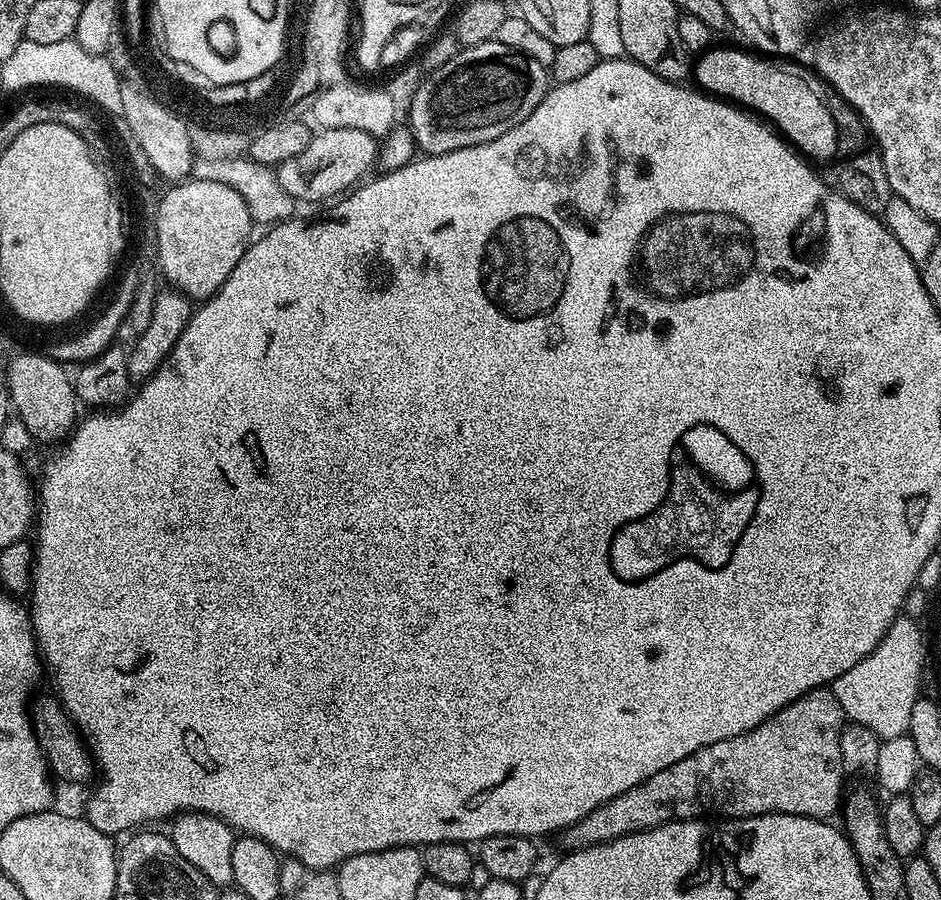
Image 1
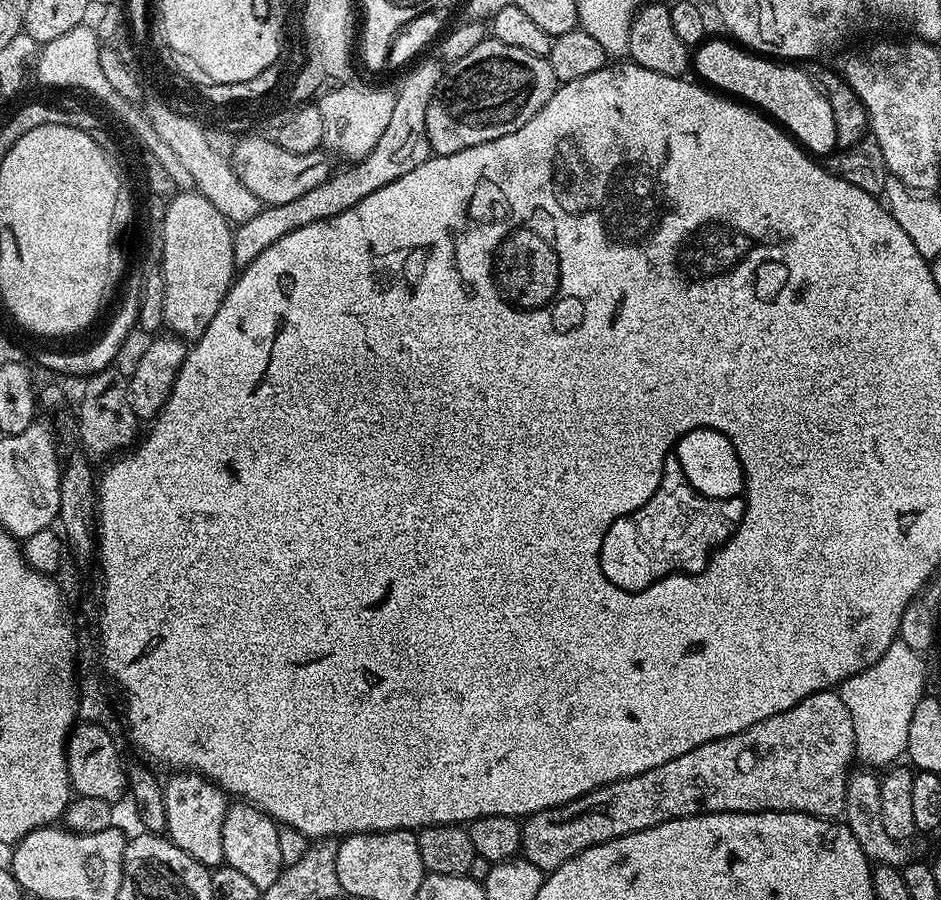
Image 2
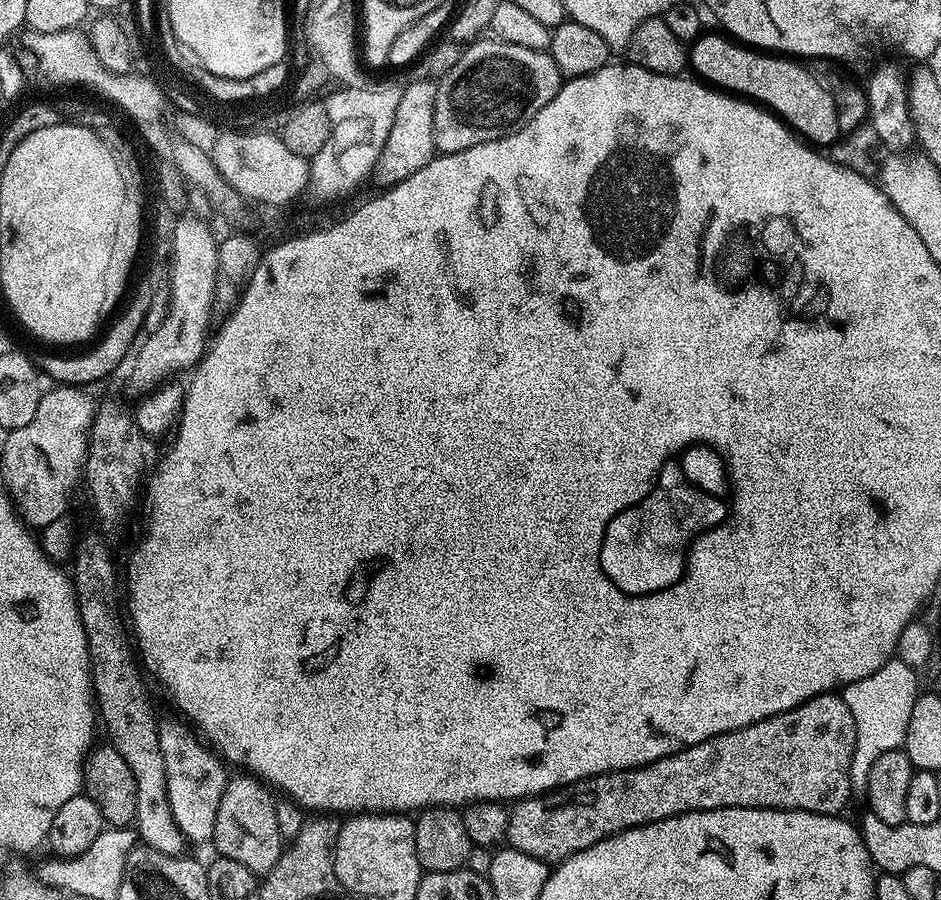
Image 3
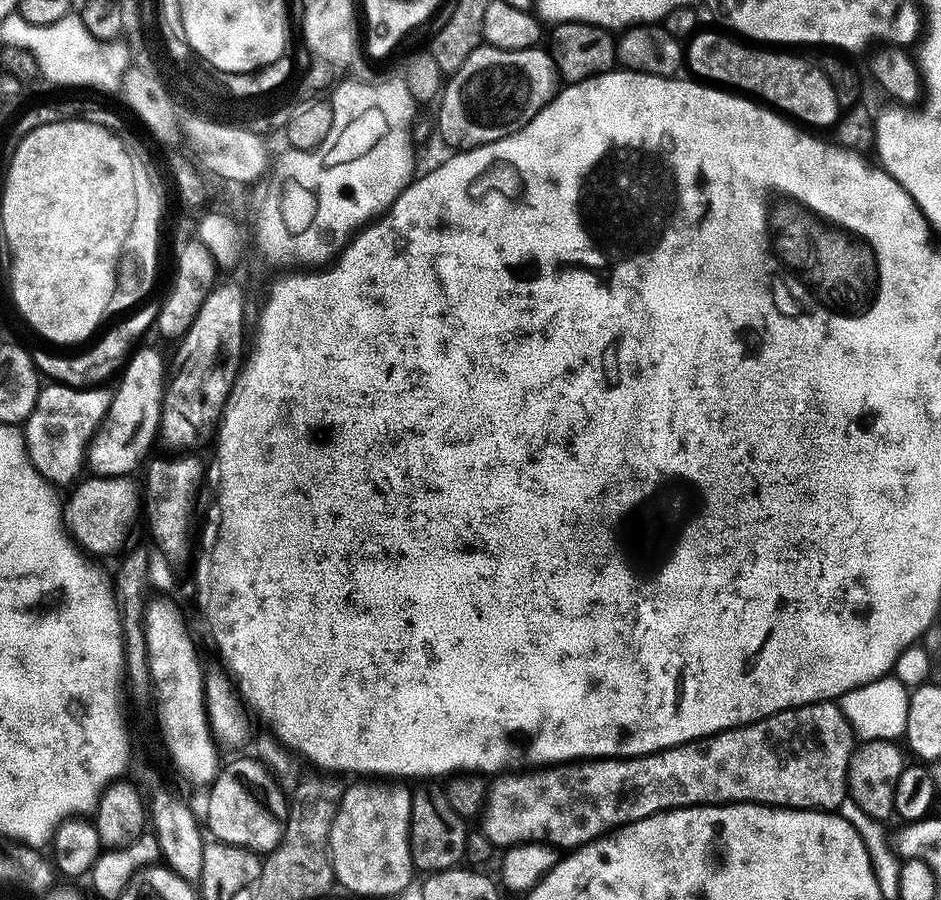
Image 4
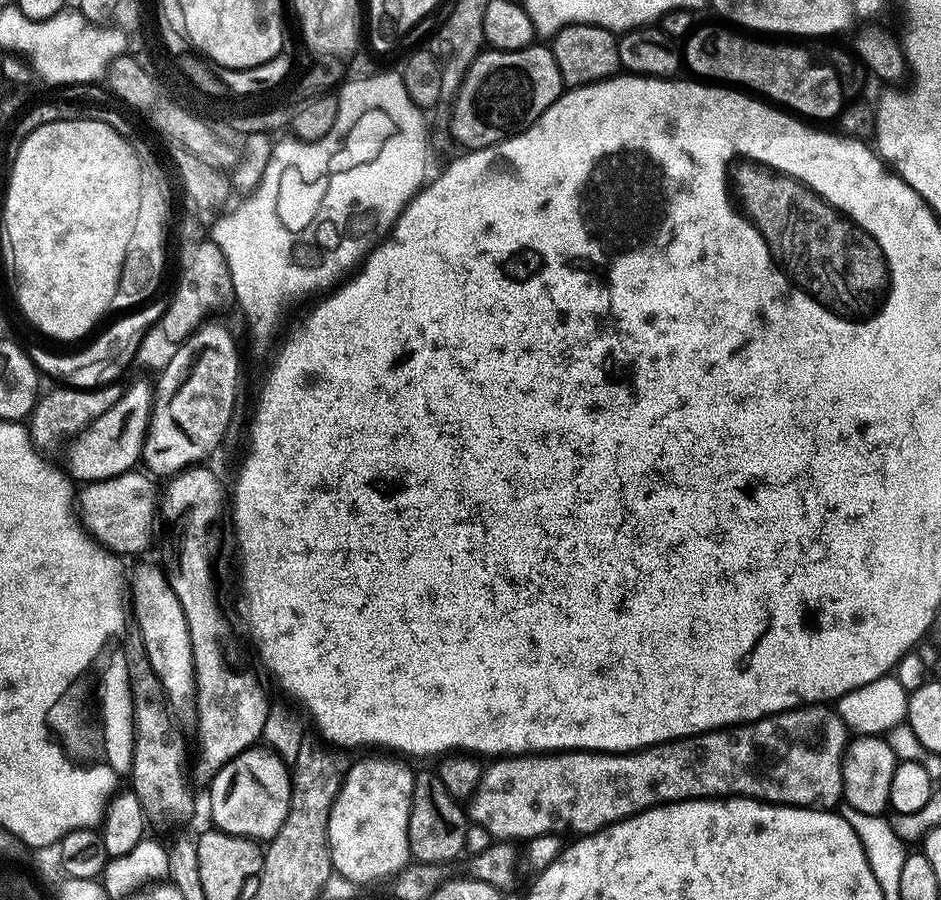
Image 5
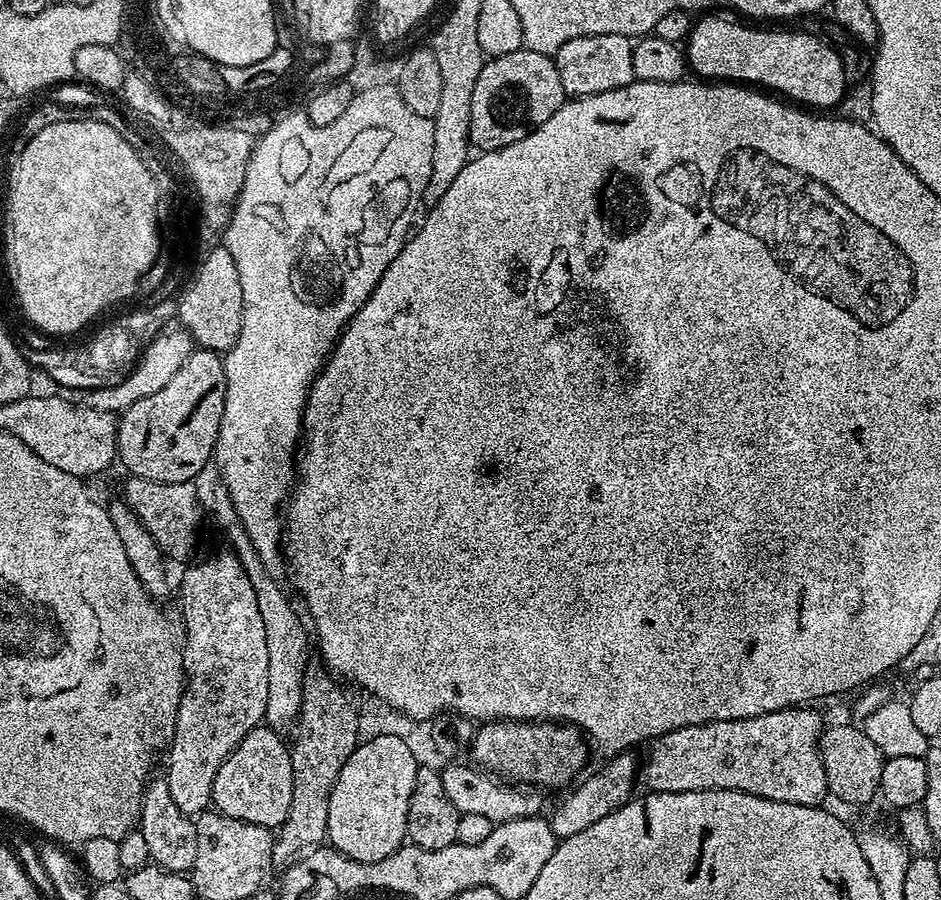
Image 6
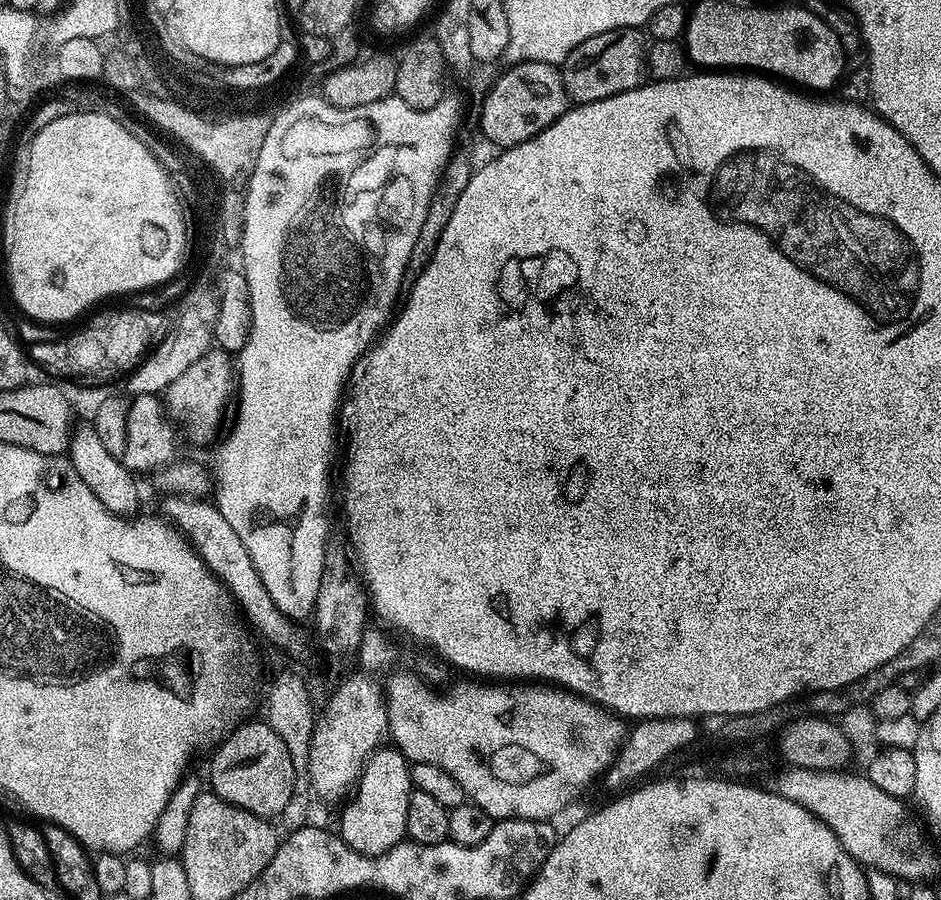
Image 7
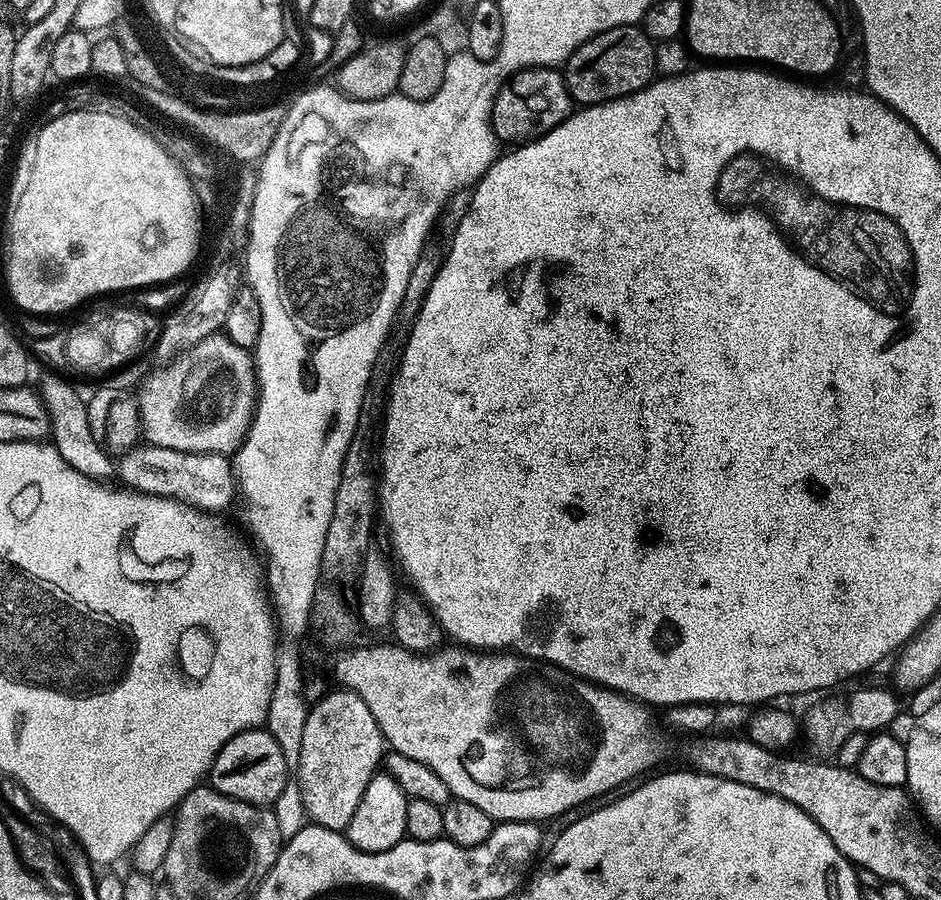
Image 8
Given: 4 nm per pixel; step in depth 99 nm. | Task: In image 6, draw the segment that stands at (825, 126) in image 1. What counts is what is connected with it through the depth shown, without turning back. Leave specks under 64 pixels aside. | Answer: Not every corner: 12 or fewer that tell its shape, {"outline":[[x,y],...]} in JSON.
{"outline":[[701,15],[691,71],[812,110],[849,79],[829,41]]}

